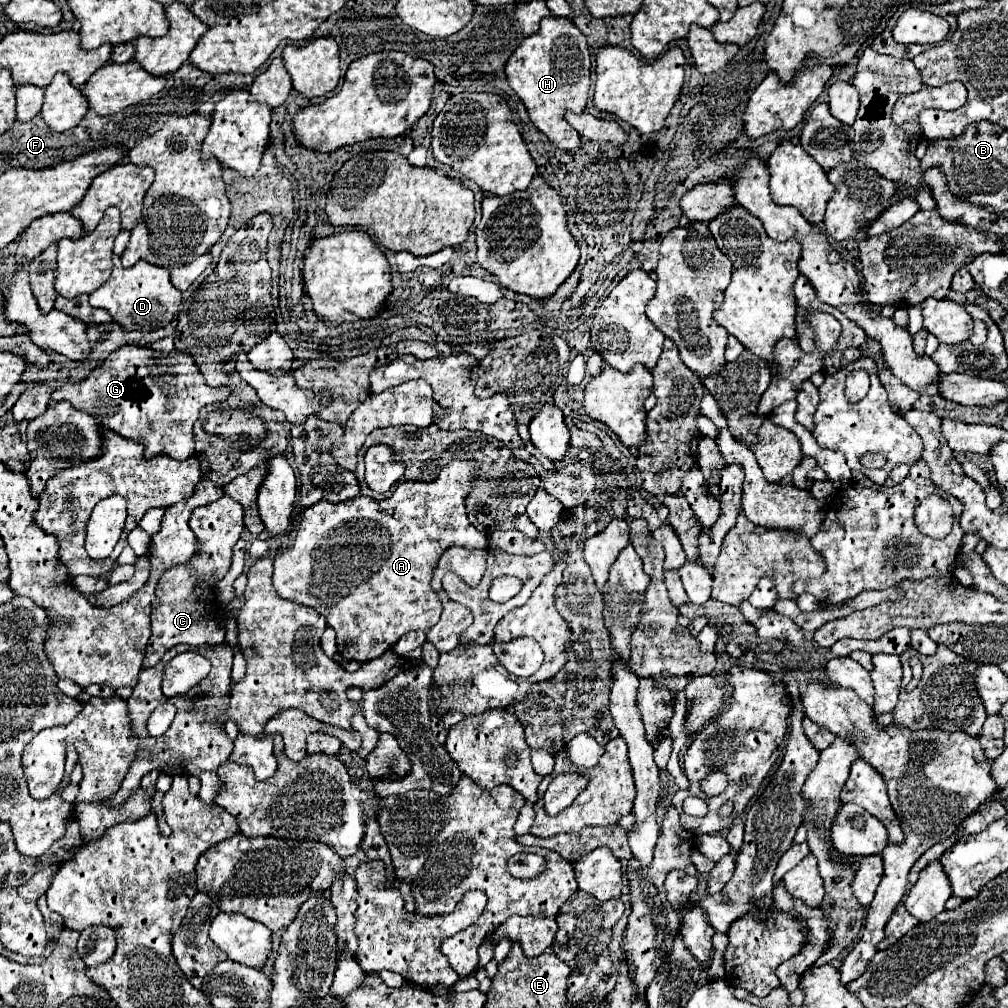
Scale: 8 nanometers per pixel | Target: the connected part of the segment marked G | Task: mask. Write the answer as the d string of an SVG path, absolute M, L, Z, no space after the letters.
M126 344L124 348L118 348L116 352L112 352L104 364L96 366L88 378L84 378L80 384L64 384L60 386L58 390L52 392L52 400L54 402L60 402L60 400L66 400L70 402L76 410L82 410L82 412L88 412L90 416L96 418L98 424L110 428L110 430L116 430L118 434L126 436L126 438L132 438L132 440L138 440L142 438L144 442L144 452L148 458L156 456L156 454L168 454L176 460L186 460L194 454L194 432L192 432L192 426L194 422L198 420L198 412L200 408L208 406L208 404L222 404L226 402L230 396L230 388L228 386L216 386L216 388L210 388L196 362L192 360L190 354L186 352L178 352L178 350L172 350L168 354L164 352L156 352L152 348L140 348L138 344Z

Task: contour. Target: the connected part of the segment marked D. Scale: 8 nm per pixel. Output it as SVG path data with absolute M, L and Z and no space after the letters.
M112 256L114 270L110 280L90 294L90 304L94 308L104 308L112 314L114 322L118 322L124 330L142 330L150 332L156 328L168 326L178 314L178 306L182 302L182 292L172 286L168 280L170 270L148 264L146 260L136 262L132 268L124 268L120 264L120 256Z

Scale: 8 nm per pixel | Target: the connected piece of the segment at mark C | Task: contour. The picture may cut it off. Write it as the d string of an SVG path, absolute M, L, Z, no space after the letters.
M224 496L212 504L196 508L190 516L190 528L198 538L200 550L192 556L190 562L186 562L184 566L172 566L162 574L162 580L158 580L156 598L152 602L152 636L146 646L142 664L144 668L156 666L162 656L178 644L204 646L224 642L224 612L214 598L210 598L210 604L200 604L196 582L206 582L214 588L214 584L226 576L232 564L232 548L244 530L244 512L236 500Z

